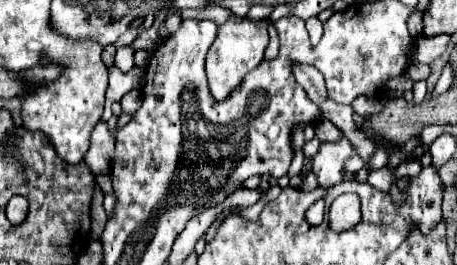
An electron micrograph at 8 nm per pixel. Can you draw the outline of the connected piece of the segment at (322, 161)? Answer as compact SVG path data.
M338 138L336 142L324 142L320 144L318 154L314 156L314 168L312 172L318 176L320 188L330 188L342 180L342 164L352 154L350 142L346 138Z

